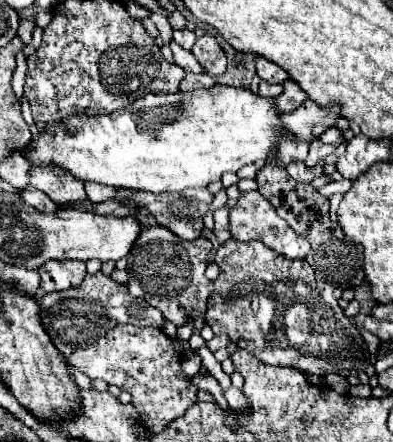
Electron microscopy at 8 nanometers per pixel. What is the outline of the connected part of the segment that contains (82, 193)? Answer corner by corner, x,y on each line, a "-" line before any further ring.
32,165
30,179
32,179
32,187
44,191
56,205
72,205
88,199
84,185
56,167

